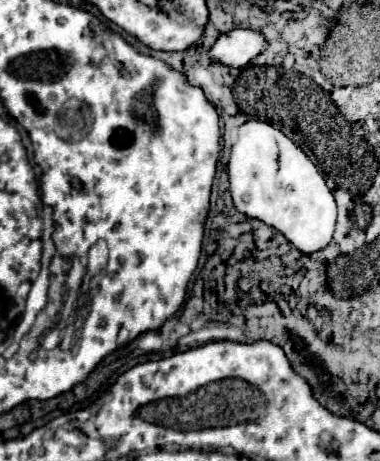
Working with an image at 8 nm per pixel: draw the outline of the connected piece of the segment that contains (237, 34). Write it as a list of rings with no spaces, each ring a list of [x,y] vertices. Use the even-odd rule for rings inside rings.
[[[232,29],[218,37],[218,41],[210,47],[210,57],[216,63],[246,67],[252,59],[256,59],[268,47],[266,37],[260,31],[252,29]]]

